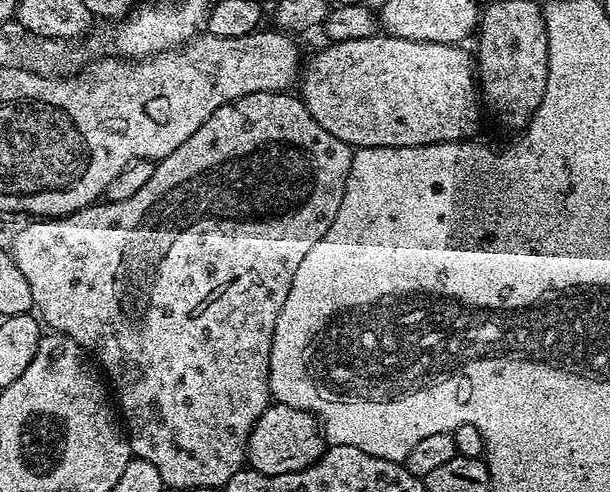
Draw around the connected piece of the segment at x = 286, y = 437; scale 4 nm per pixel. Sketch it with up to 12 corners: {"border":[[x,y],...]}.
{"border":[[271,404],[249,437],[264,474],[307,468],[327,449],[315,414]]}

